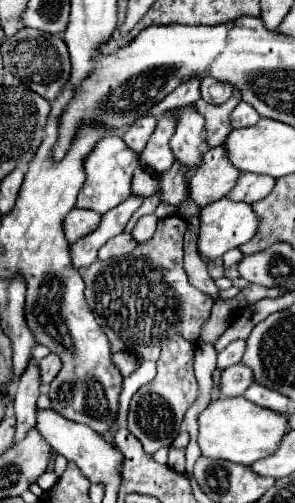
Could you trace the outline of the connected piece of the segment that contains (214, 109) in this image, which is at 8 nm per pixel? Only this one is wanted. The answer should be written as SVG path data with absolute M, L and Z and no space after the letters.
M234 87L232 97L226 103L222 103L222 105L210 105L210 103L204 103L202 99L196 103L198 111L202 111L202 115L206 119L206 141L208 141L210 147L222 145L222 139L226 139L226 135L232 131L230 113L234 111L234 107L240 101L242 101L242 95Z

